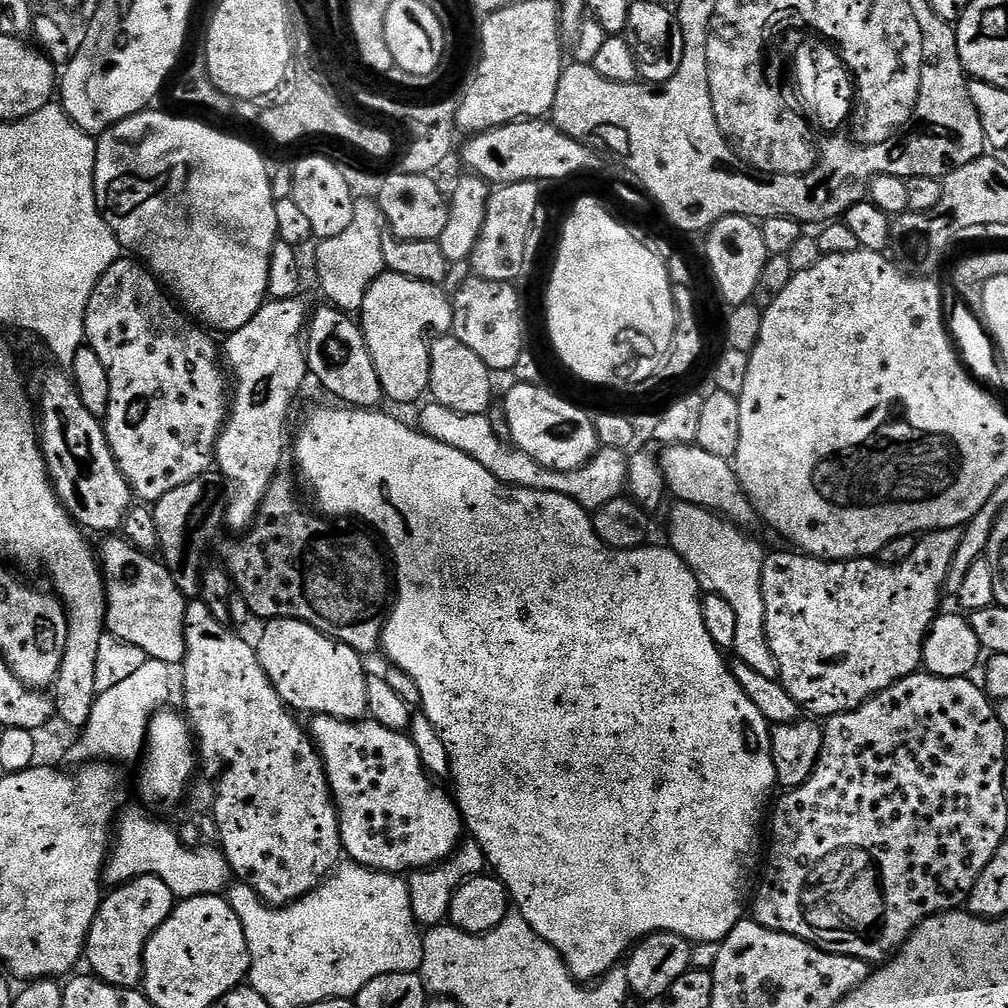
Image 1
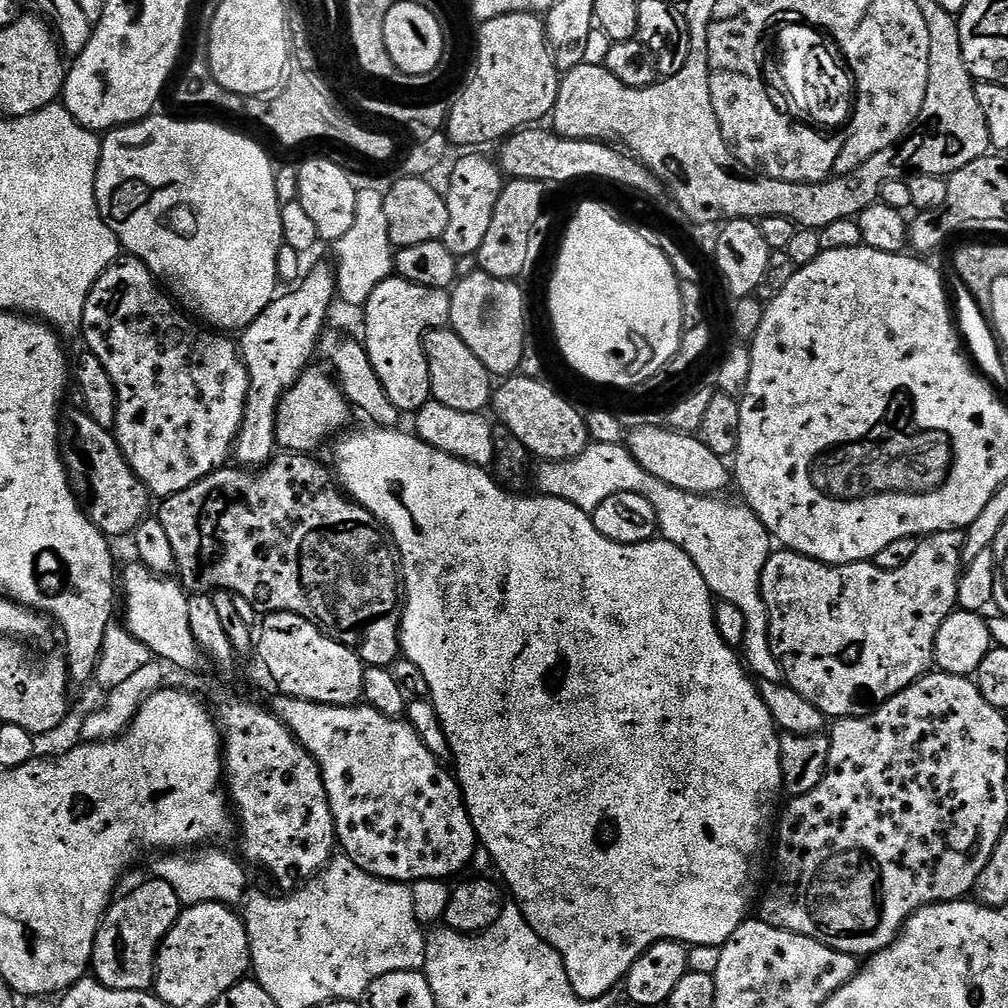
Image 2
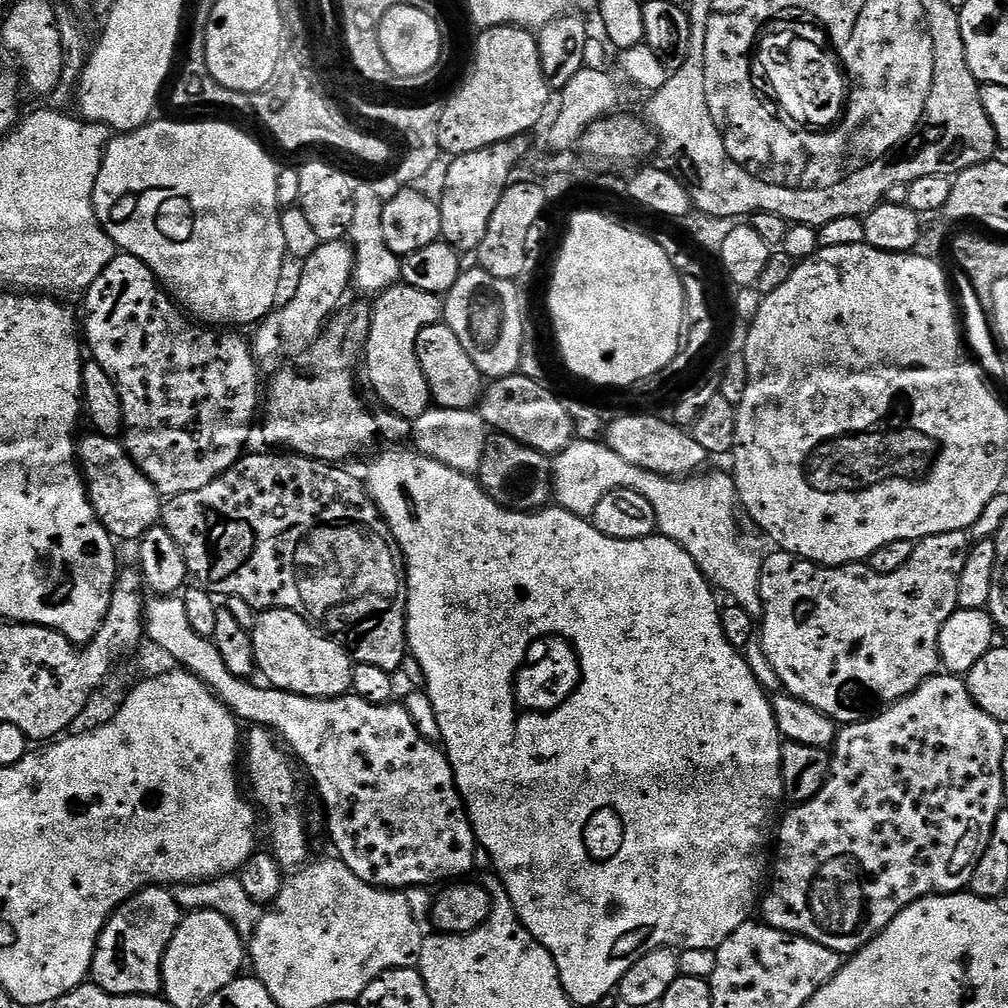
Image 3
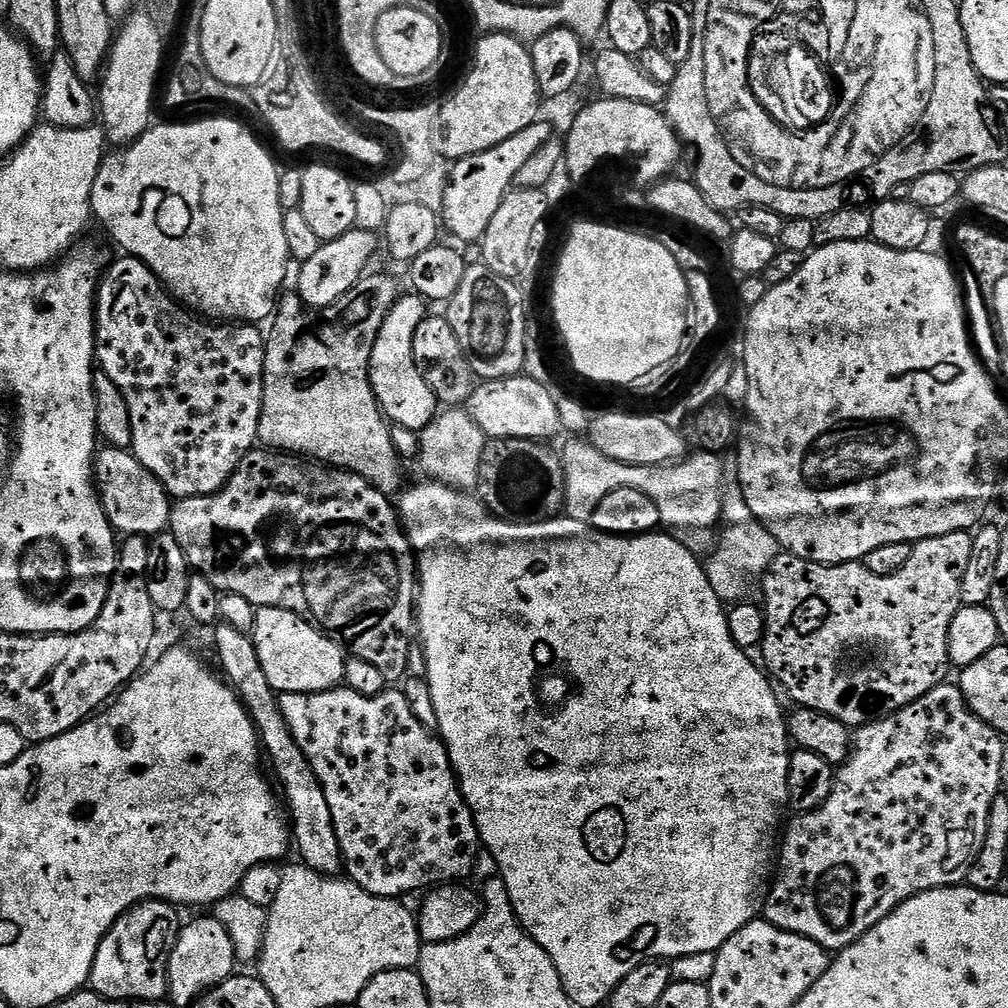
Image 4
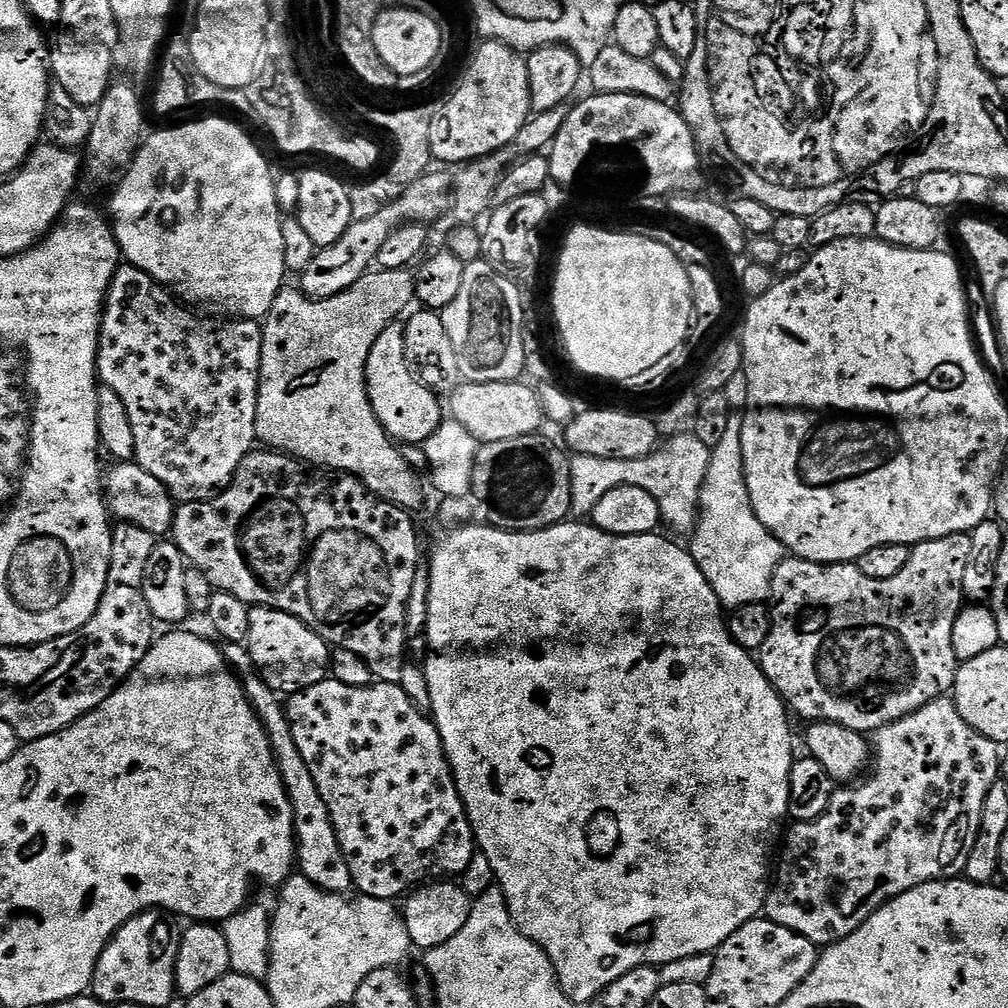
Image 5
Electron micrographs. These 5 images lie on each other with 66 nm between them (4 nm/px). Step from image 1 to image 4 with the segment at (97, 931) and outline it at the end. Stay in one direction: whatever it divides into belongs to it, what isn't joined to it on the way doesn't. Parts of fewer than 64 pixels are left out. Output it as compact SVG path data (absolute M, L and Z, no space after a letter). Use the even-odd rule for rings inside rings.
M144 900L134 905L114 922L112 929L102 938L90 977L91 991L107 1000L164 1000L168 995L168 959L182 927L182 919L173 905L165 900Z

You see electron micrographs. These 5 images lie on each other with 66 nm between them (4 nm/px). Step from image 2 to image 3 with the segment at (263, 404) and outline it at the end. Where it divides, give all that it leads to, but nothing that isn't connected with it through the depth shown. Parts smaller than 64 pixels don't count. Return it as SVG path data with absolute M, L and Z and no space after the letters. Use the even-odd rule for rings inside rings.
M344 240L322 242L310 258L302 261L304 268L300 272L300 281L296 284L296 293L288 301L268 313L255 329L256 337L251 337L252 355L264 374L275 373L291 356L299 352L307 353L320 338L329 320L341 307L340 299L348 292L353 283L356 255L350 243Z

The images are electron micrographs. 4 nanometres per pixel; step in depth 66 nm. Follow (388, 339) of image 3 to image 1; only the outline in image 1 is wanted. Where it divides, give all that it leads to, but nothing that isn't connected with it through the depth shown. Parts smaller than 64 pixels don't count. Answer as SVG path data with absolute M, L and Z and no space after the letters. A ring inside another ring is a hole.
M385 271L377 277L366 290L365 300L358 311L358 323L364 330L366 346L370 350L370 358L374 358L374 370L378 370L378 382L382 382L382 390L389 401L396 404L412 404L415 400L423 401L429 391L430 382L430 341L434 332L428 327L433 324L440 334L452 332L452 300L444 293L445 289L438 284L418 282L414 278L402 278L402 274Z

